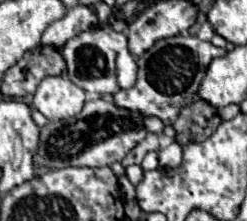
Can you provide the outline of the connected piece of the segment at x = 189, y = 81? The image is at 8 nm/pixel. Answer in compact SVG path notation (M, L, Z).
M179 34L157 40L149 52L137 58L139 74L133 88L113 94L113 102L125 110L141 112L143 116L157 116L165 126L171 126L183 106L193 102L195 92L201 88L201 80L213 58L225 56L225 48L217 48L211 42L203 42L191 34Z

